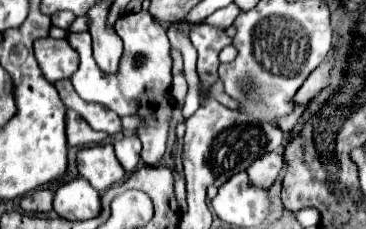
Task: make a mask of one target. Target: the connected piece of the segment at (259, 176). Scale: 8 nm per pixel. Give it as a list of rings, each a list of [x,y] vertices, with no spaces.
[[[270,152],[270,154],[264,154],[262,158],[258,158],[246,172],[250,176],[252,186],[270,188],[274,184],[274,180],[278,178],[282,166],[284,166],[282,156],[276,152]]]

